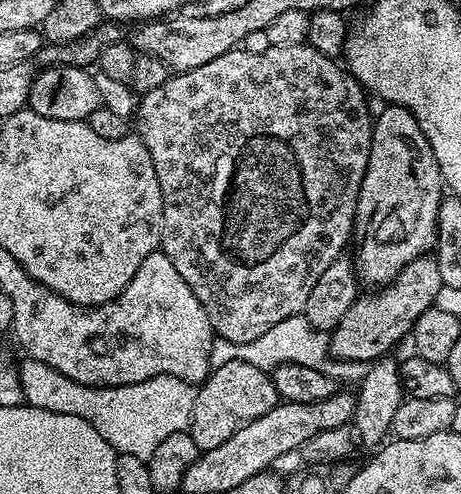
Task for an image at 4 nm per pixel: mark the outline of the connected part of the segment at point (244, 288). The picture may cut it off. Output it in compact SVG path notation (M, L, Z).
M269 44L266 47L265 51L246 48L229 50L211 60L211 64L203 64L203 68L174 73L159 88L140 95L135 115L136 133L145 147L153 152L153 163L161 185L161 195L164 196L161 252L168 256L179 276L187 280L195 296L199 296L213 325L214 335L229 342L259 340L259 336L263 336L263 332L271 332L279 320L287 320L287 316L304 311L307 296L311 296L311 288L319 284L319 276L331 268L336 258L342 257L344 250L341 249L348 242L350 245L357 217L357 197L367 172L373 139L375 118L372 113L369 115L369 106L365 103L366 91L348 69L340 65L337 67L334 59L308 44Z

